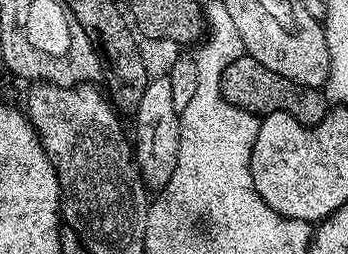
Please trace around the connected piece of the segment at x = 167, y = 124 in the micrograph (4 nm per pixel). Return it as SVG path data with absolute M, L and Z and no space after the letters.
M161 75L161 77L154 76L147 83L147 91L143 91L143 99L139 101L139 107L137 108L135 114L135 120L133 129L131 125L131 133L135 138L135 160L137 163L137 168L141 170L141 180L144 181L146 190L149 191L160 191L164 189L167 182L171 179L171 175L175 175L175 163L179 163L179 127L181 126L181 114L175 107L175 103L171 103L171 79L167 75Z

